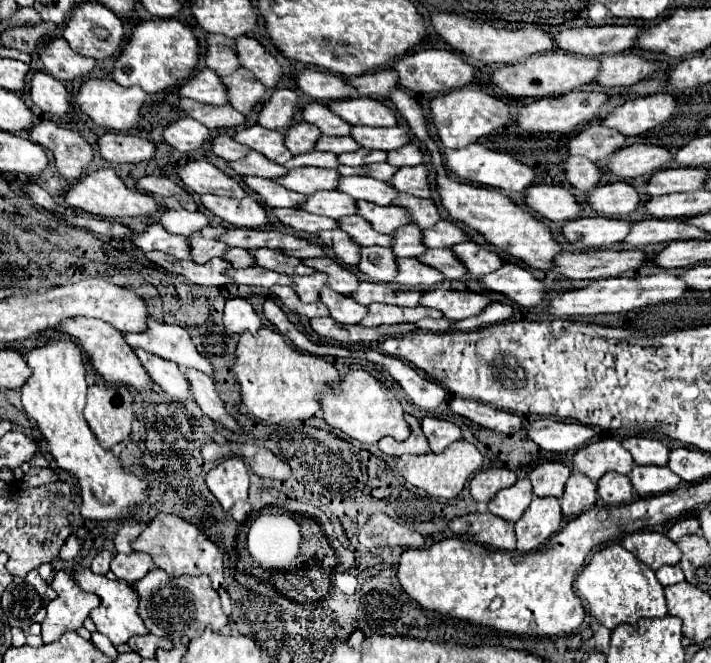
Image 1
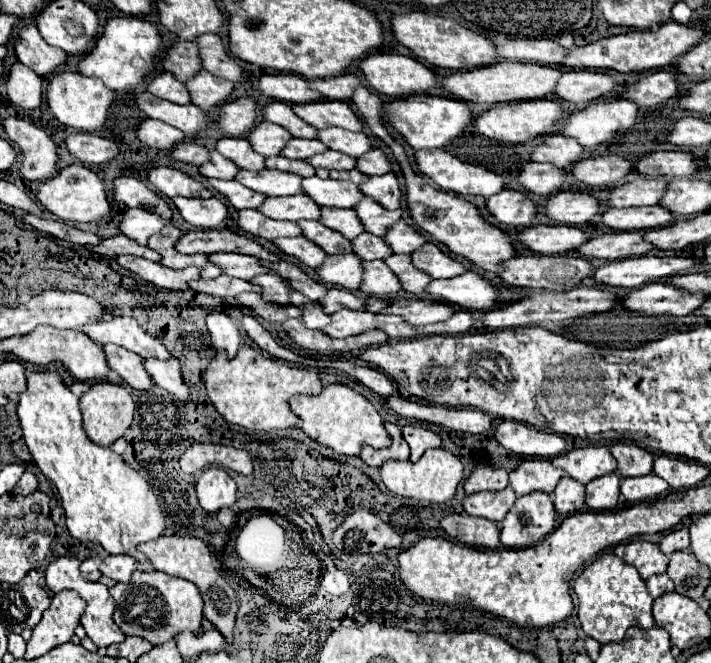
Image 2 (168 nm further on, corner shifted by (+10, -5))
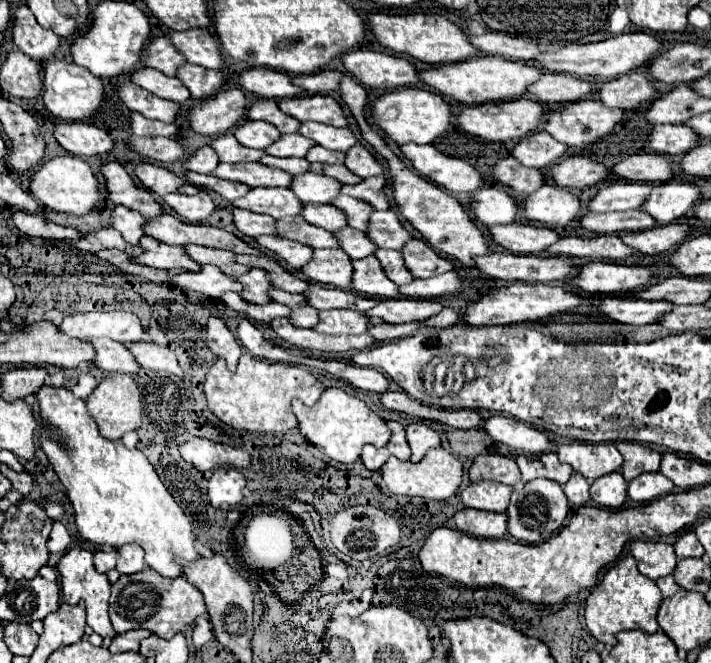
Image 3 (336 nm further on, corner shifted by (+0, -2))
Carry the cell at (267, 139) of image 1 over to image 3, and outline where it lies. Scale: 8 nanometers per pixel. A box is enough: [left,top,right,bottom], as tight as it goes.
[210,133,264,163]

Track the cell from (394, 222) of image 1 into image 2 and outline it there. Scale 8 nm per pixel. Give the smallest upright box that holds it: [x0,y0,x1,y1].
[322,208,364,240]

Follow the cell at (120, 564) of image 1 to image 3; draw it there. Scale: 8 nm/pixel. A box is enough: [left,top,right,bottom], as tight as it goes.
[116,545,146,575]

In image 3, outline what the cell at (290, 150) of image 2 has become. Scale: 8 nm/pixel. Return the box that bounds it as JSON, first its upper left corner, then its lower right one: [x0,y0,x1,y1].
[264,133,316,157]

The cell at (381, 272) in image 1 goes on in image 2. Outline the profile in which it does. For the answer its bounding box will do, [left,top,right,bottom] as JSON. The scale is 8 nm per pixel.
[318,254,364,290]

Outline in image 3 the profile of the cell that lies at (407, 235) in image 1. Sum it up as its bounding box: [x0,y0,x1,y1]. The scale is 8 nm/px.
[334,227,376,259]

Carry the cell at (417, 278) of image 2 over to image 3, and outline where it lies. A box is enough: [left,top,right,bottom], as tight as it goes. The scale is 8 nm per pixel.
[374,249,412,285]

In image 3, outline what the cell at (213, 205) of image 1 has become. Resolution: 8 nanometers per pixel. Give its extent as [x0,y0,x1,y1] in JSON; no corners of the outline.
[164,191,214,223]

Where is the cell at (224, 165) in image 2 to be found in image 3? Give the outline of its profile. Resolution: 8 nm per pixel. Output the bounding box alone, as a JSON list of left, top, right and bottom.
[184,145,218,175]

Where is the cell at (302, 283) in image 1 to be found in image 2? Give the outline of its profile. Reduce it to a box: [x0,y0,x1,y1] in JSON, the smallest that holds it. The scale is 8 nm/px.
[252,274,292,306]

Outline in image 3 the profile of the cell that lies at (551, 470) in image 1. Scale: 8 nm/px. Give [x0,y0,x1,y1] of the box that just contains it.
[516,451,574,485]

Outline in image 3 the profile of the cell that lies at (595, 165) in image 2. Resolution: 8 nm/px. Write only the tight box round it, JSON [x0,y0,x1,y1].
[550,157,608,187]

